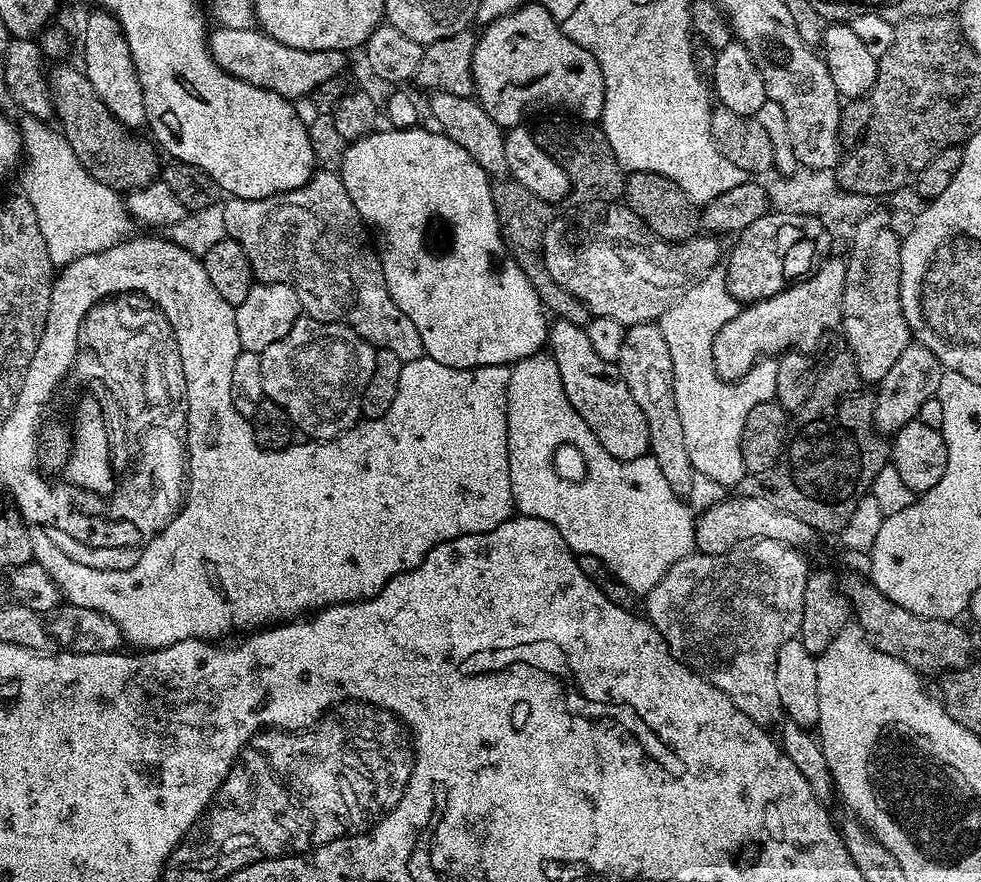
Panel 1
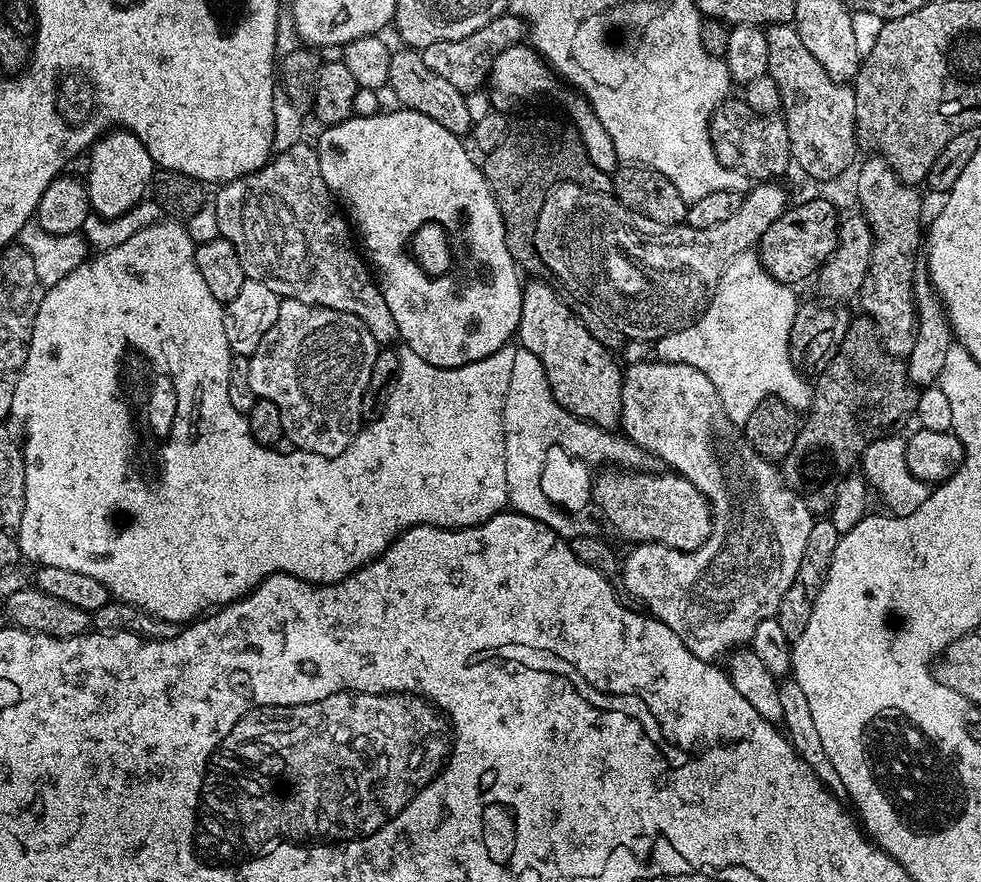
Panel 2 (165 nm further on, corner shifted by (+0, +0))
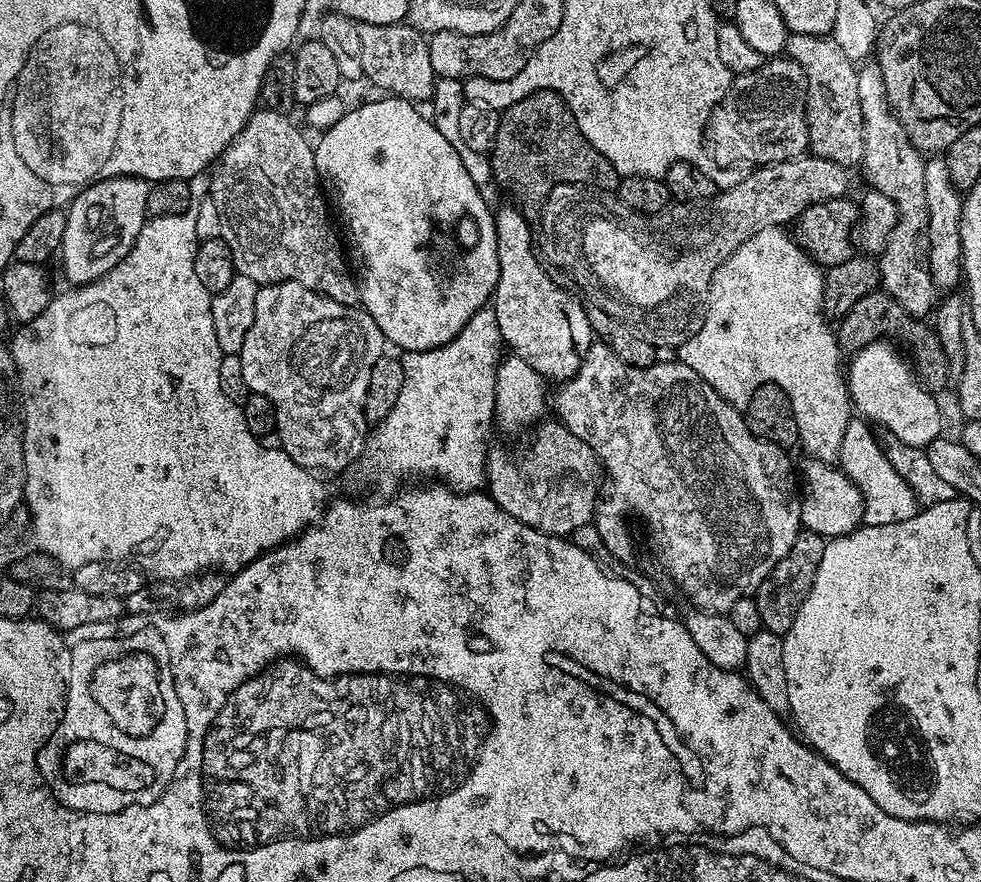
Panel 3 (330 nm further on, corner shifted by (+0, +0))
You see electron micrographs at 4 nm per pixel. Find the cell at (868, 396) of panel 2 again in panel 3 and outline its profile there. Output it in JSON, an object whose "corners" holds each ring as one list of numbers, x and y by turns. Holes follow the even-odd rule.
{"corners":[[877,290,866,294,866,298,858,298,858,302,854,302,852,309,844,315,839,324,838,339,845,353,855,354,860,349,877,343,881,338,888,338,884,336,901,336,905,346,916,351,916,360,914,359,916,379,933,394,940,394,947,386,948,375,951,374,953,365,948,359,944,343,938,338,935,327,927,319,911,316,890,293]]}

